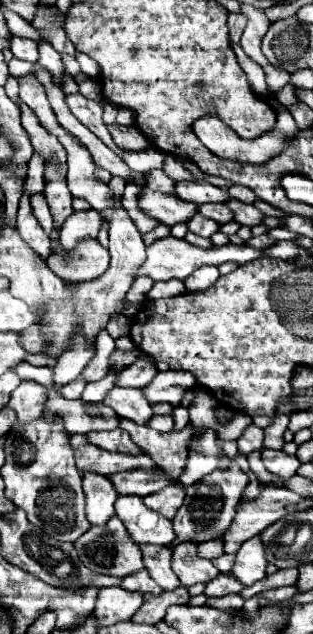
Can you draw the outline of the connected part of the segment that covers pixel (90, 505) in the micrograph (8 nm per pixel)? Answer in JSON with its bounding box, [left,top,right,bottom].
[83,472,117,526]

